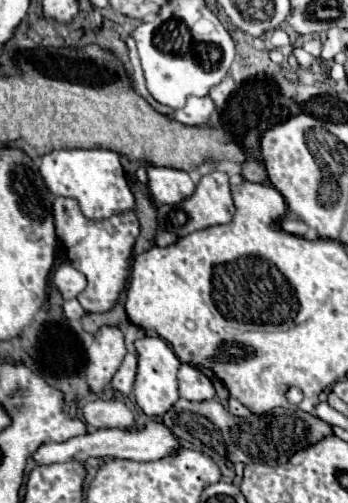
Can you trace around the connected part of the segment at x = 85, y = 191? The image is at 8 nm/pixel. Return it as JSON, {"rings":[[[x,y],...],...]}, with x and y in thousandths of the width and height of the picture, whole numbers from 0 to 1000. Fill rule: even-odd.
{"rings":[[[149,298],[115,318],[115,350],[155,390],[213,394],[253,437],[385,417],[385,390],[356,354],[345,310],[322,298]]]}

